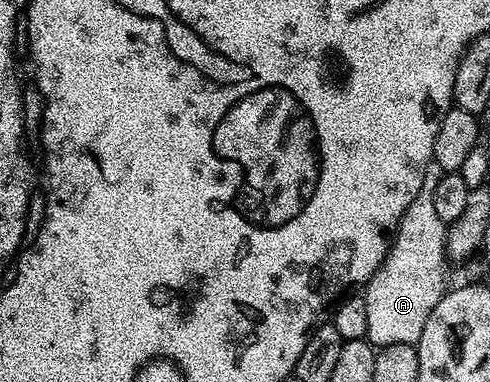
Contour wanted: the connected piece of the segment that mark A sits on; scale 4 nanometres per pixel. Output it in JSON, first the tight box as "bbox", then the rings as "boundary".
{"bbox":[363,176,447,347],"boundary":[[[427,176],[419,196],[407,208],[392,235],[389,250],[383,264],[363,287],[367,308],[367,332],[365,338],[374,347],[387,344],[416,344],[423,336],[423,324],[431,316],[431,308],[439,304],[447,289],[445,283],[445,232],[446,223],[441,222],[432,204],[432,192],[437,178]]]}

